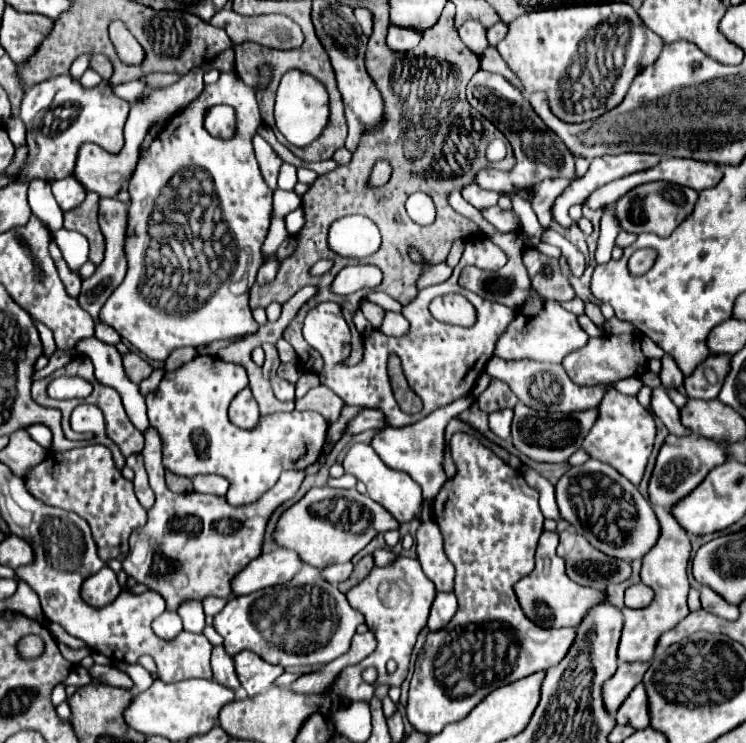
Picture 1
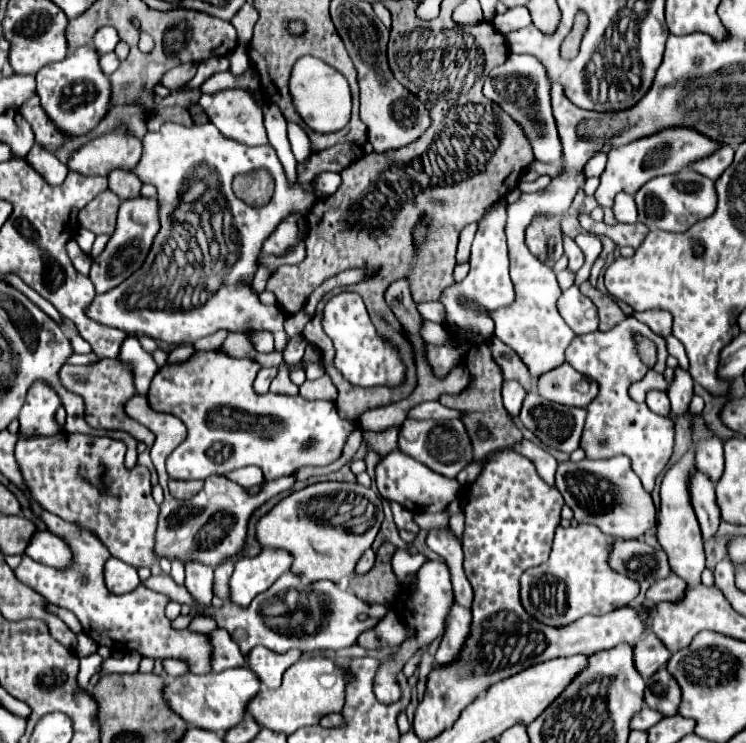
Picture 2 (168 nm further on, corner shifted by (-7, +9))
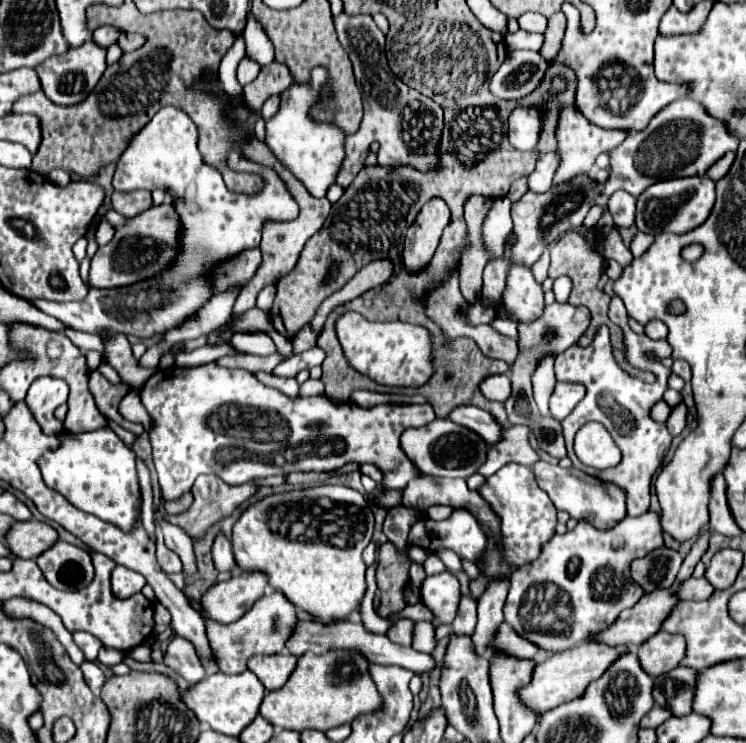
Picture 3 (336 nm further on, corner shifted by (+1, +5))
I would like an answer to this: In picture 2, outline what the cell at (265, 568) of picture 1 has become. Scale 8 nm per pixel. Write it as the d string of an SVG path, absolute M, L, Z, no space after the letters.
M262 549L256 557L236 561L236 569L228 581L230 601L238 607L248 607L256 595L270 589L292 565L292 557L280 549Z

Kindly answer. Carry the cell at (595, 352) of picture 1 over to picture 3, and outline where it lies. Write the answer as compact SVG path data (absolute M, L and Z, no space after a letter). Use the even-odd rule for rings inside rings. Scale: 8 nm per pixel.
M602 325L594 337L594 341L588 347L580 347L580 345L572 345L566 351L562 351L556 357L556 379L564 377L566 381L578 381L584 383L586 387L586 397L582 403L578 403L578 407L572 411L572 415L568 415L562 421L564 427L564 437L566 437L566 449L568 449L568 457L572 459L576 469L588 471L594 477L600 477L602 481L612 481L618 483L620 487L626 489L626 505L628 505L628 515L636 517L648 511L650 507L650 481L652 475L656 473L656 469L662 465L666 451L670 449L672 443L672 435L668 433L666 425L656 423L650 419L650 407L662 399L662 393L666 391L666 381L670 375L670 369L666 369L660 361L668 357L658 353L656 363L652 363L650 371L656 373L656 381L654 383L644 383L640 379L630 377L614 359L612 355L612 345L610 345L610 335L608 335L608 327ZM588 421L600 421L604 423L604 427L608 429L608 433L612 435L612 439L616 441L618 449L622 451L622 461L612 467L612 469L590 469L586 465L582 465L578 461L578 457L574 457L574 449L572 449L572 441L576 431L586 425Z

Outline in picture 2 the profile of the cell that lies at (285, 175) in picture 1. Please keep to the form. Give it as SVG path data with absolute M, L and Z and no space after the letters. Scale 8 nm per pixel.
M288 123L288 139L290 139L292 153L294 153L296 161L304 161L304 159L312 153L310 137L308 137L308 133L306 133L300 125L296 125L296 123Z

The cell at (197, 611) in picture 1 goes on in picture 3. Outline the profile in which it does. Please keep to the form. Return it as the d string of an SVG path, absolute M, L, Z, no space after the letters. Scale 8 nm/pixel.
M160 515L158 521L162 525L164 531L164 543L170 551L174 551L180 561L182 561L182 573L184 579L190 579L198 573L198 565L196 565L196 555L194 555L194 547L192 547L192 539L180 529L180 527L170 527L170 523L162 523Z

